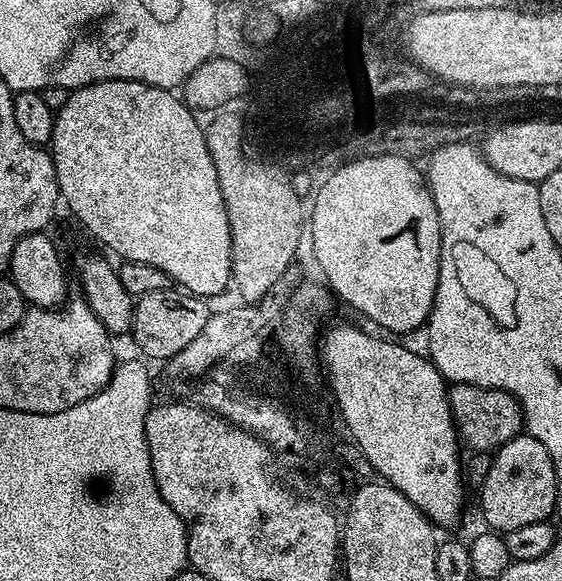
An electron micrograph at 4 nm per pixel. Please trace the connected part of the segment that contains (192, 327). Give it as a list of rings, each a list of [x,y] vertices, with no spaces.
[[[170,290],[148,292],[135,301],[132,337],[146,358],[173,358],[199,336],[208,323],[212,310],[203,299],[189,292],[174,293]]]

